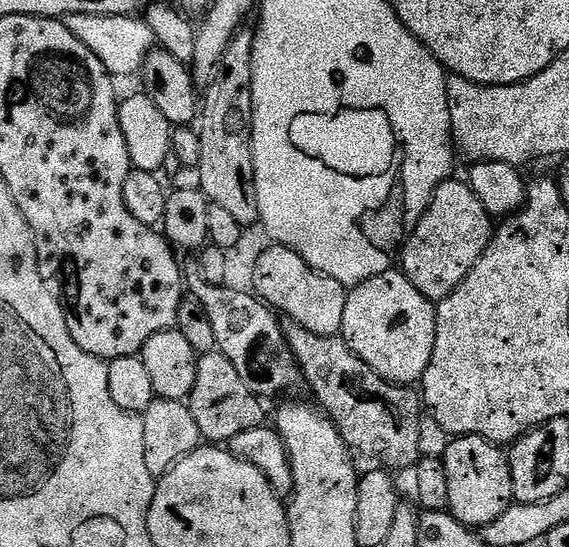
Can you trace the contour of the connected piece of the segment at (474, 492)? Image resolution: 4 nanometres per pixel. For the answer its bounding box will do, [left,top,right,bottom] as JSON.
[441,436,513,530]

